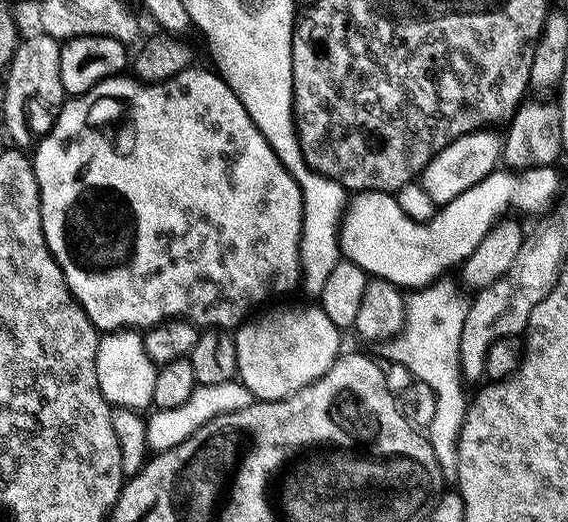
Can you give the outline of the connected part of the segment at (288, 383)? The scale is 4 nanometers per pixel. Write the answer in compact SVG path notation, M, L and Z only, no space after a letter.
M314 305L314 307L286 307L283 311L274 311L271 315L262 315L251 318L249 321L242 324L236 331L236 357L238 358L238 379L246 388L250 390L251 396L255 400L264 403L279 403L281 399L289 399L290 396L296 394L298 391L303 391L305 387L310 387L318 379L322 379L334 367L340 358L340 352L343 350L342 339L340 336L340 329L336 325L332 325L332 321L328 321L328 315L322 311L321 306Z

